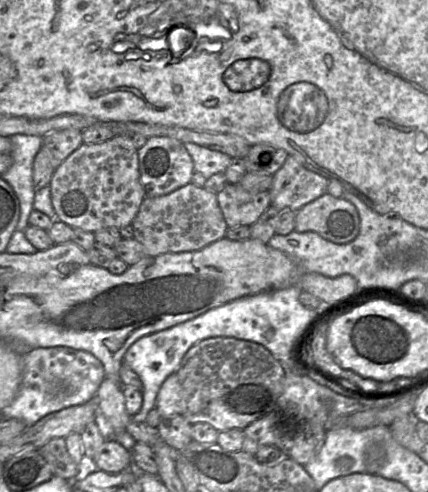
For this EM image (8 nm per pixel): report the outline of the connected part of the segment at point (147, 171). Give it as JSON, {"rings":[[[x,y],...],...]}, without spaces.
{"rings":[[[147,137],[144,146],[138,149],[140,181],[146,197],[156,197],[171,193],[191,182],[194,164],[184,144],[172,137]]]}

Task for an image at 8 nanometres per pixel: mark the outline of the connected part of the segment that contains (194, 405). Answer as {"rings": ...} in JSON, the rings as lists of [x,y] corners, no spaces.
{"rings":[[[211,337],[199,341],[194,344],[183,356],[179,365],[177,376],[182,389],[183,412],[182,416],[192,425],[198,422],[210,424],[218,432],[230,429],[244,430],[255,420],[263,415],[271,412],[275,407],[275,403],[284,390],[284,376],[285,371],[281,364],[274,358],[274,356],[264,346],[247,340],[236,339],[232,337]]]}

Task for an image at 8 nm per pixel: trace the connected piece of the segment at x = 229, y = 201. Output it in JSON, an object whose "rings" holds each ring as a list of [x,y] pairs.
{"rings":[[[226,183],[216,197],[228,228],[251,226],[271,204],[269,191],[250,193],[239,184]]]}

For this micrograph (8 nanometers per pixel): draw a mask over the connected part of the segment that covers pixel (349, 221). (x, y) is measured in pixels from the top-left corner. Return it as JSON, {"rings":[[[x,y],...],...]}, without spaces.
{"rings":[[[326,193],[296,211],[294,230],[315,232],[333,243],[346,244],[358,235],[360,219],[353,204]]]}

